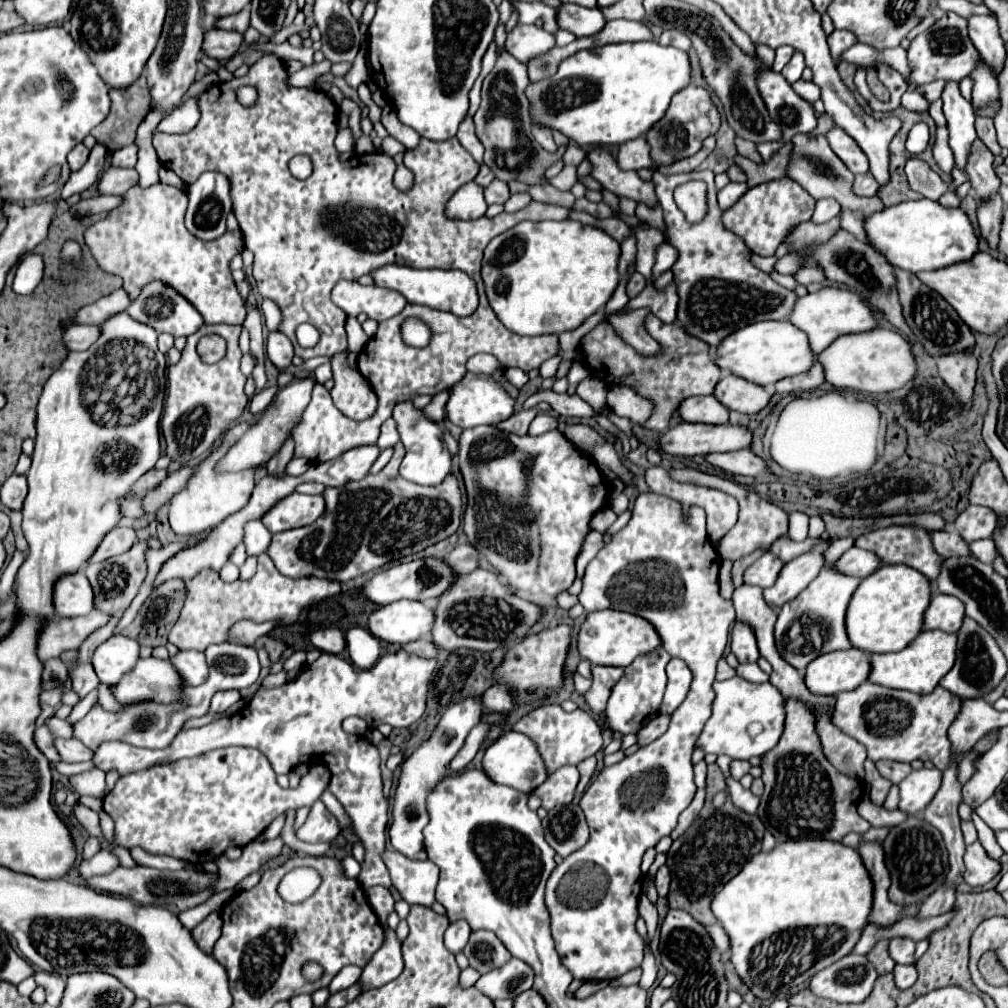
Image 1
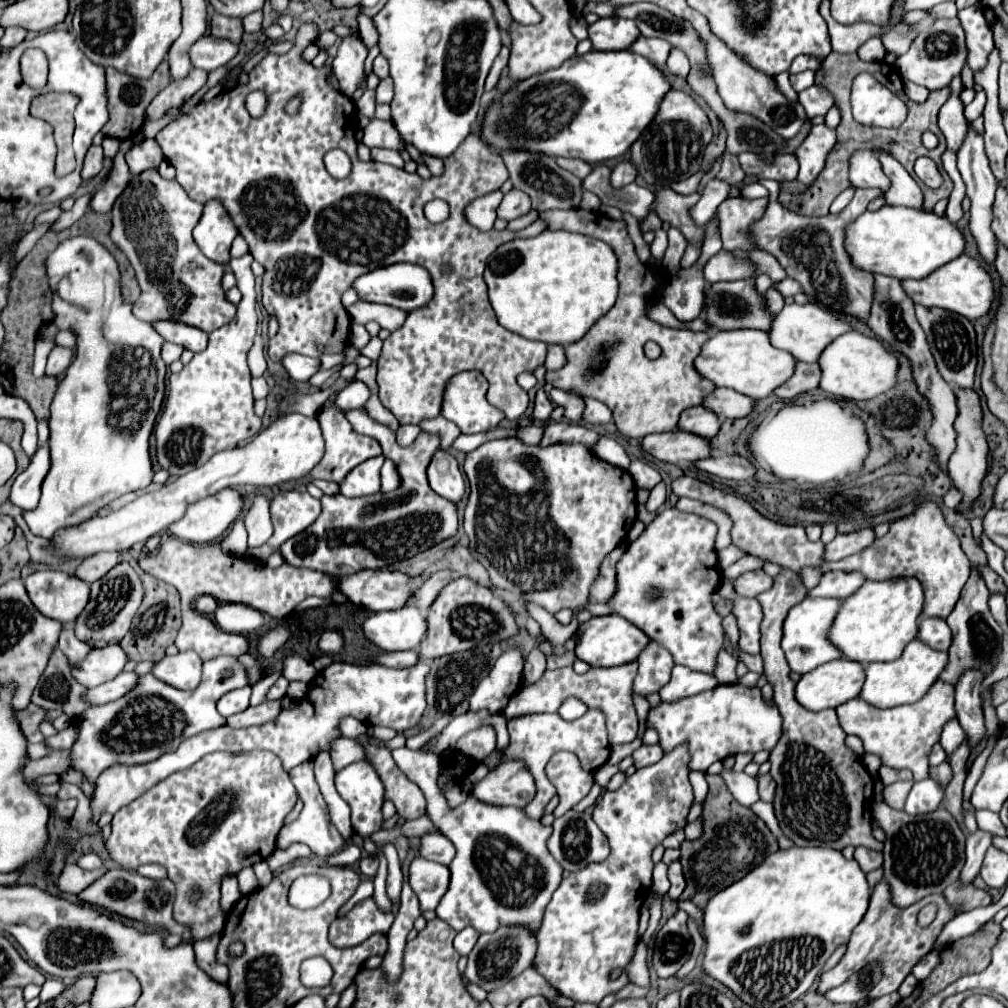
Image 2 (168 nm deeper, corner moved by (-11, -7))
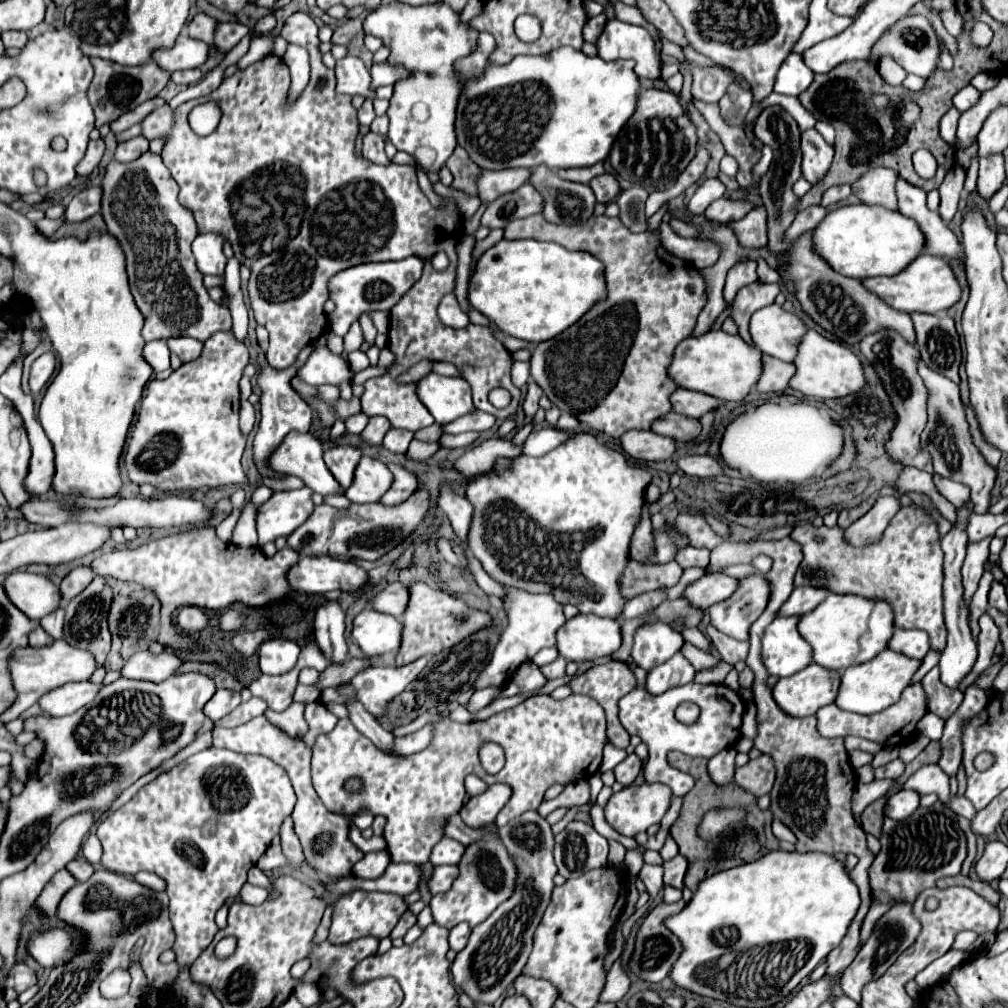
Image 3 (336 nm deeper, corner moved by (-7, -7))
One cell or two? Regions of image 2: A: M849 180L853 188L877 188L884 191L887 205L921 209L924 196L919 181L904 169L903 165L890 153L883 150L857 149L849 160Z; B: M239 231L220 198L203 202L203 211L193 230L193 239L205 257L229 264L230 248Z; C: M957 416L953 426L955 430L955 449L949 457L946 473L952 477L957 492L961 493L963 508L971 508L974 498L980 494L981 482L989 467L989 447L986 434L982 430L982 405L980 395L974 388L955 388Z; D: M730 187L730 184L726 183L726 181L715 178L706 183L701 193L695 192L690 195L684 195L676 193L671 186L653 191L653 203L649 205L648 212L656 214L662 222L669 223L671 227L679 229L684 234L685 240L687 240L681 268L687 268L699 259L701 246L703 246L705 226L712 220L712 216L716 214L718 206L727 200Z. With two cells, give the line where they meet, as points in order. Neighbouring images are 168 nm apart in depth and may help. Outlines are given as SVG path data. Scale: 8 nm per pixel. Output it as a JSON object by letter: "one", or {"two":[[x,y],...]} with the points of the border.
{"A":{"two":[[876,151],[877,160],[885,176],[890,181],[885,192]]},"B":"one","C":"one","D":{"two":[[701,193],[697,201],[688,210],[688,213],[698,227],[704,227]]}}

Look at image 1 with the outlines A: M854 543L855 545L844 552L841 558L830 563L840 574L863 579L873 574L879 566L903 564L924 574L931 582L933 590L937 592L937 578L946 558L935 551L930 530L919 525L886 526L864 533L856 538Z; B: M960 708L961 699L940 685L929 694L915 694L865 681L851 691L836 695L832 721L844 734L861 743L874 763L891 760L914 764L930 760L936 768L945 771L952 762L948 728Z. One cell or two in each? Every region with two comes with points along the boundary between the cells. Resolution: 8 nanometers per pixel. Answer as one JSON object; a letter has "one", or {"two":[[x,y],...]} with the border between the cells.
{"A":{"two":[[855,545],[871,550],[882,564]]},"B":"one"}

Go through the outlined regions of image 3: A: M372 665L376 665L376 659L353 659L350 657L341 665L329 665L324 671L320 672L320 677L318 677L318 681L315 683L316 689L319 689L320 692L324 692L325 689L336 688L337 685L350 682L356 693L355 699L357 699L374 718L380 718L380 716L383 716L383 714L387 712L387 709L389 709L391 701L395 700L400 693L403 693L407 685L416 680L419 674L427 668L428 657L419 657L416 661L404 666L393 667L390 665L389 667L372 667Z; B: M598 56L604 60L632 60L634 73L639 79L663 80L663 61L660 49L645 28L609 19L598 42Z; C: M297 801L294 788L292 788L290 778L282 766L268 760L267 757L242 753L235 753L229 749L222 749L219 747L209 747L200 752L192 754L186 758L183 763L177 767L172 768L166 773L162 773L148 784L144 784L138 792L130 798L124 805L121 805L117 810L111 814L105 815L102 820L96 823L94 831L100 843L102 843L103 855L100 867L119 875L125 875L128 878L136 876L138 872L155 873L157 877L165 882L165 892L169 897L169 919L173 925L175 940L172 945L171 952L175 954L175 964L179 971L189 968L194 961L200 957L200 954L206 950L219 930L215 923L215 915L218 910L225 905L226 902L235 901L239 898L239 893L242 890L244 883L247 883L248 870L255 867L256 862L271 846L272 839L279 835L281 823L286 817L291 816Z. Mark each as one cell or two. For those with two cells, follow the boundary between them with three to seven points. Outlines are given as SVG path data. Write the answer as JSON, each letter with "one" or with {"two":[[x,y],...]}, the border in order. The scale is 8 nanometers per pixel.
{"A":{"two":[[371,667],[361,668],[348,681]]},"B":"one","C":"one"}

